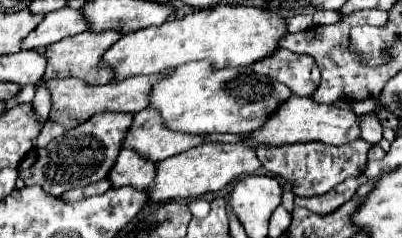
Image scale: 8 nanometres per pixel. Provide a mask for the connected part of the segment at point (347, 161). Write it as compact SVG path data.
M357 138L357 140L343 144L343 146L309 142L305 146L291 146L291 152L257 152L257 158L267 172L277 174L285 180L291 180L295 184L293 194L317 196L317 194L329 192L333 186L341 184L343 180L347 180L351 176L363 174L369 148L371 148L371 144L365 142L363 138Z

